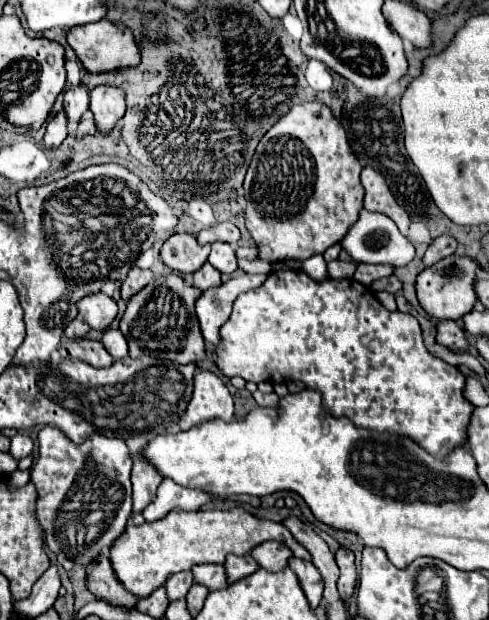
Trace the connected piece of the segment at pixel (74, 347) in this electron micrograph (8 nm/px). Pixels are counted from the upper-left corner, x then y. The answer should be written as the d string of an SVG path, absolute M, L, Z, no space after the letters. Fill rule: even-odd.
M88 339L62 343L60 345L60 355L62 355L62 359L86 361L92 367L110 367L112 361L114 361L108 355L108 351L104 351L104 345L100 341L88 341Z

